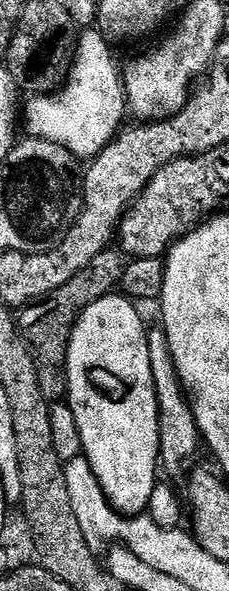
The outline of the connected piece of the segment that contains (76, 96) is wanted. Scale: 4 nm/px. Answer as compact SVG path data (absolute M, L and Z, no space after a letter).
M93 29L79 36L72 69L67 72L64 88L51 95L29 98L28 108L23 108L22 119L28 122L27 134L33 139L54 141L62 145L81 161L91 161L110 145L116 134L125 126L124 115L128 101L124 98L124 81L121 68L116 67L112 56L113 44L103 31Z

